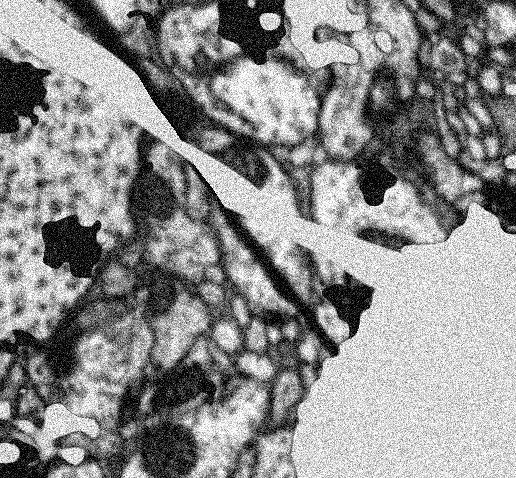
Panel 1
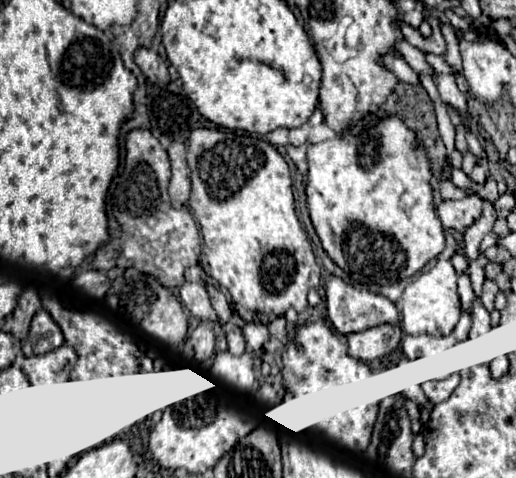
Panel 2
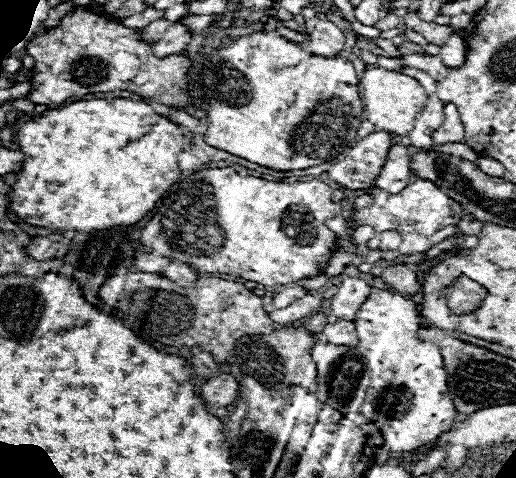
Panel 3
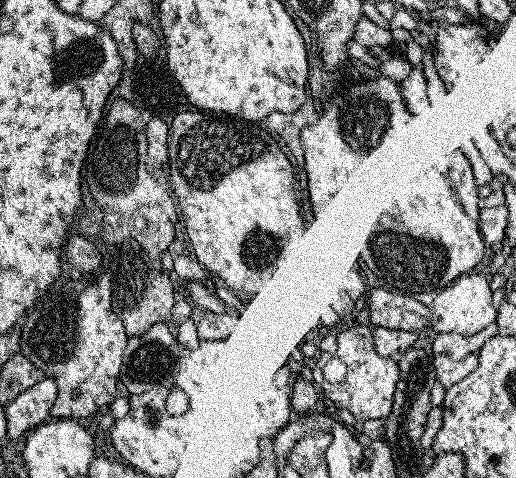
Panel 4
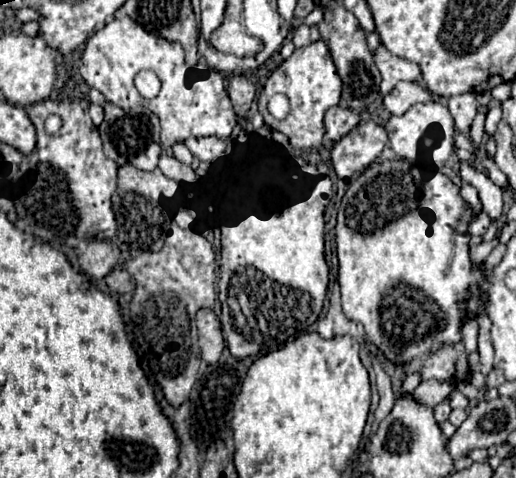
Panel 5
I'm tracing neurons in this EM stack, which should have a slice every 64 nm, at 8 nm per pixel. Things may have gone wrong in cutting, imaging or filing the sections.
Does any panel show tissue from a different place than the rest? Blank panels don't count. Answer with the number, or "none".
none

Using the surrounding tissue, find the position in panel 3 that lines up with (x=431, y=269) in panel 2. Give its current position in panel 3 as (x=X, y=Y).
(x=367, y=88)

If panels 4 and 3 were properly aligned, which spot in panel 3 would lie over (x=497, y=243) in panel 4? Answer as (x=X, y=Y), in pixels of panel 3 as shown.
(x=345, y=40)

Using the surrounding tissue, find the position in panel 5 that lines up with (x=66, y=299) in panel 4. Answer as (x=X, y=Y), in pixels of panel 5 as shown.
(x=66, y=226)

